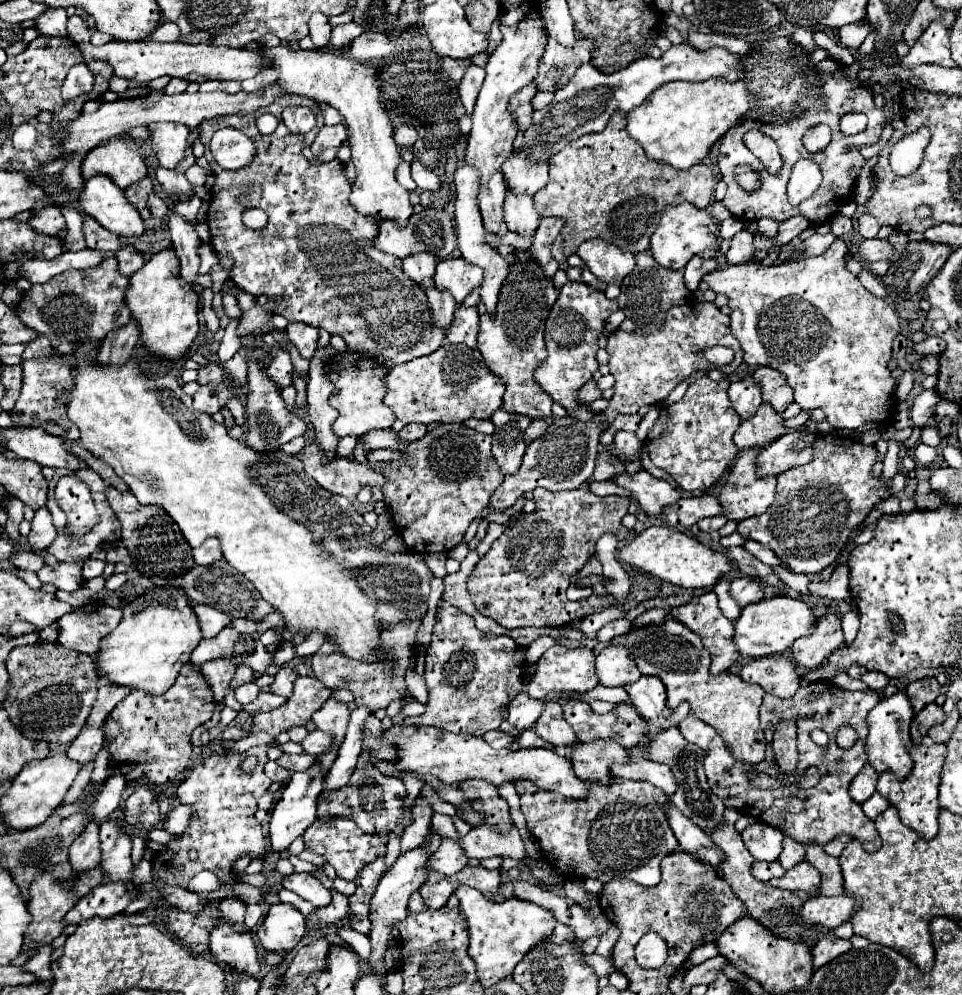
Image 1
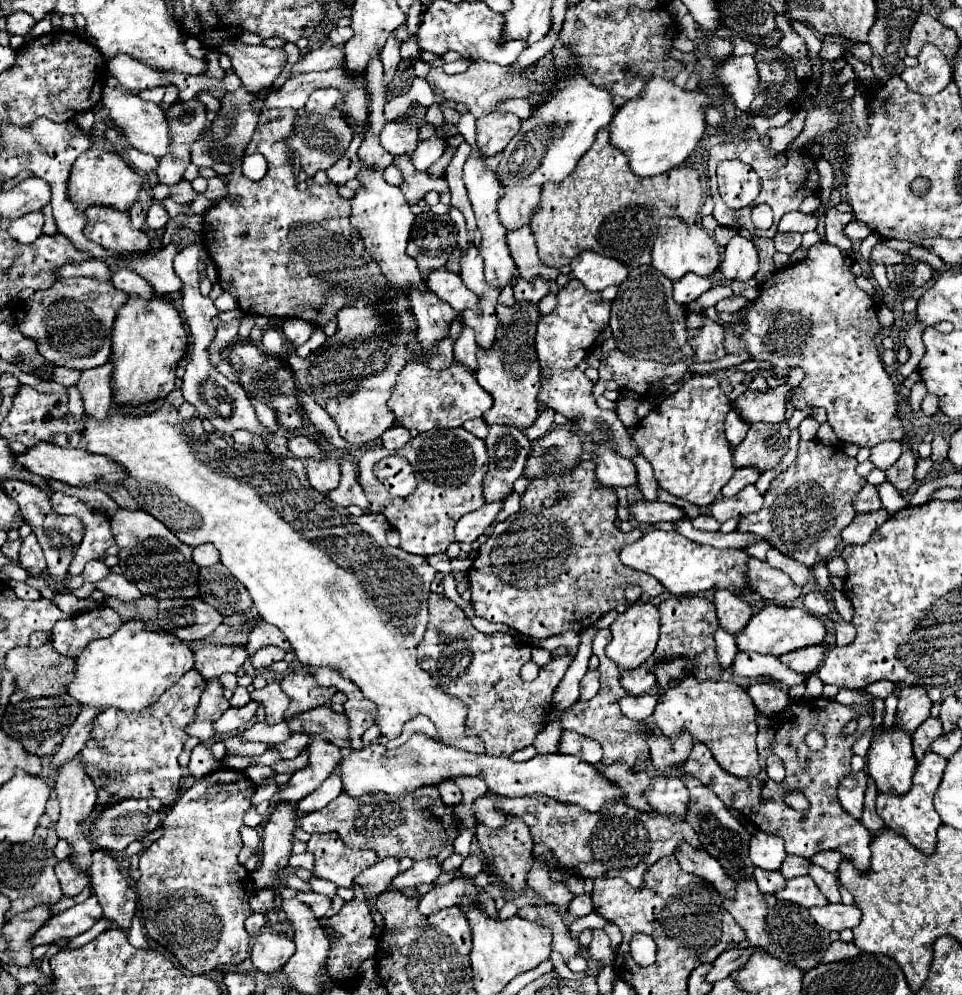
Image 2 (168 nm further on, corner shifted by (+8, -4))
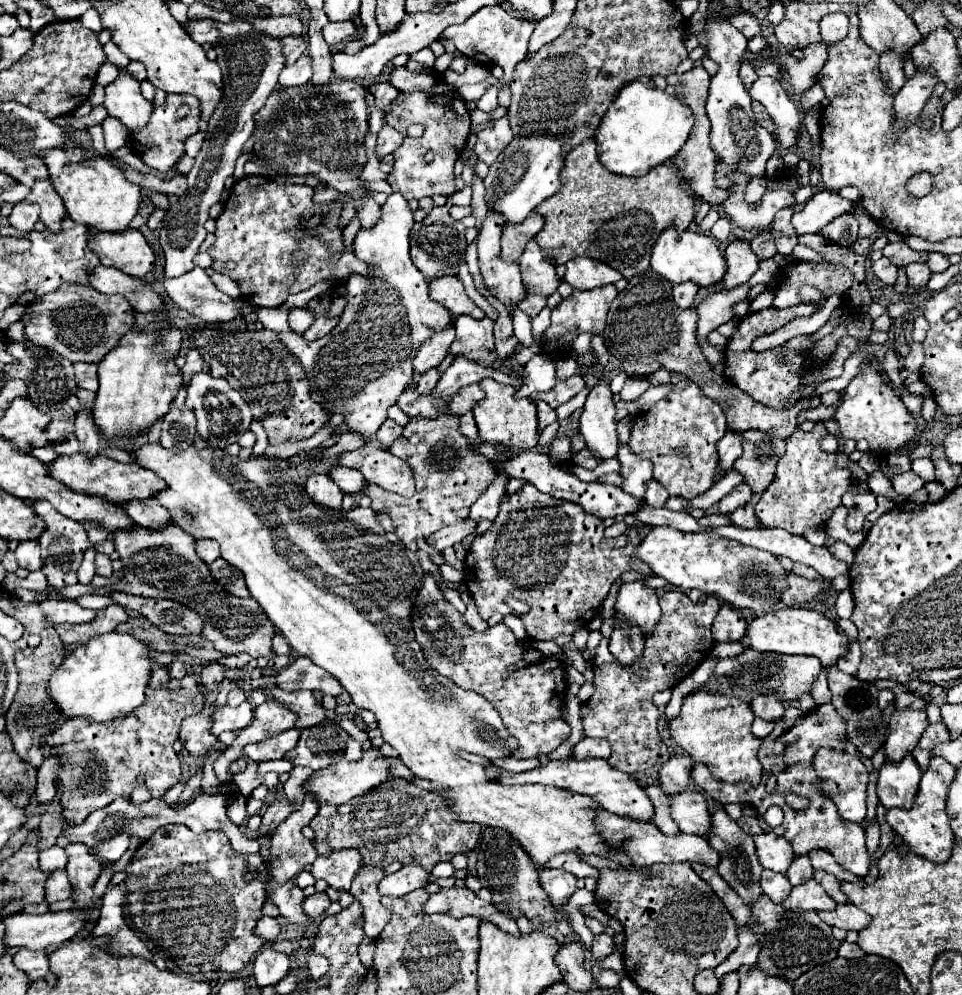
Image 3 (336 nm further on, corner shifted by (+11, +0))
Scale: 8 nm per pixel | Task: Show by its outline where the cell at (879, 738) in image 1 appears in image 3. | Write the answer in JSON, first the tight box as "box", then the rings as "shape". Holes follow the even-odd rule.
{"box":[876,755,922,807],"shape":[[[904,755],[902,761],[886,759],[878,771],[876,793],[884,807],[912,807],[918,791],[922,771],[916,767],[912,755]]]}

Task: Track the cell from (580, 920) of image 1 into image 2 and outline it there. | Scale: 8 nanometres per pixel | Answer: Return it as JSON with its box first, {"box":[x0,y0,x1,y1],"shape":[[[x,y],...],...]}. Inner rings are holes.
{"box":[588,929,615,963],"shape":[[[603,929],[593,930],[593,941],[588,947],[589,957],[601,963],[611,963],[615,953],[611,949],[611,941]]]}

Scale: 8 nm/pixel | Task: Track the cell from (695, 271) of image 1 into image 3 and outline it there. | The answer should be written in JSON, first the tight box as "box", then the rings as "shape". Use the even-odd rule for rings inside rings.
{"box":[672,281,700,309],"shape":[[[688,281],[688,283],[678,283],[678,285],[674,285],[674,289],[672,289],[672,297],[674,297],[674,301],[676,301],[678,307],[686,309],[686,307],[690,307],[690,305],[694,303],[694,297],[696,297],[698,289],[700,289],[700,287],[696,287],[696,283],[692,283],[692,281]]]}

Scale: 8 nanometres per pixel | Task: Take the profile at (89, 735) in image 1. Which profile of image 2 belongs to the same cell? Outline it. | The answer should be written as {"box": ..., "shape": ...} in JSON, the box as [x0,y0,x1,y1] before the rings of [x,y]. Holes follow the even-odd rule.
{"box":[55,757,97,873],"shape":[[[75,757],[71,763],[65,763],[63,769],[57,771],[57,781],[55,781],[55,793],[57,793],[57,799],[61,803],[61,817],[55,825],[55,831],[59,835],[59,839],[65,839],[69,845],[71,845],[71,853],[69,853],[69,859],[75,867],[79,867],[79,871],[87,873],[89,867],[91,867],[91,853],[93,853],[93,845],[91,841],[83,835],[81,831],[81,823],[83,819],[91,813],[93,805],[95,805],[95,797],[97,797],[97,791],[95,791],[95,785],[93,781],[87,777],[87,773],[83,771],[83,765],[79,763],[79,757]]]}

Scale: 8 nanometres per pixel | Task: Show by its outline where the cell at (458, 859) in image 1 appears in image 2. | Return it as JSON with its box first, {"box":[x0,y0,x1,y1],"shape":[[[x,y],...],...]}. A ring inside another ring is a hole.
{"box":[391,859,441,889],"shape":[[[423,859],[423,861],[415,861],[407,871],[401,871],[391,885],[395,889],[417,887],[423,883],[433,883],[439,875],[441,875],[441,865],[437,863],[437,859]]]}

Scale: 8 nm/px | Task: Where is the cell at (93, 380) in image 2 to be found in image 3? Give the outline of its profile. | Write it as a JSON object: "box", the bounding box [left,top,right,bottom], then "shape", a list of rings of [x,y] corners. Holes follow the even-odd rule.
{"box":[74,405,100,457],"shape":[[[82,405],[82,409],[76,413],[76,429],[74,429],[78,441],[80,441],[80,451],[86,453],[88,457],[96,457],[96,451],[100,449],[100,431],[94,423],[92,413]]]}

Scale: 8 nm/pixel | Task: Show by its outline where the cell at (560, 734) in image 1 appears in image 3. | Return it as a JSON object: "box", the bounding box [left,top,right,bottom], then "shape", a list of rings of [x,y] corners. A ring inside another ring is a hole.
{"box":[572,739,610,759],"shape":[[[582,739],[574,749],[572,755],[576,759],[586,759],[586,757],[600,757],[600,759],[608,759],[610,757],[610,745],[606,739]]]}

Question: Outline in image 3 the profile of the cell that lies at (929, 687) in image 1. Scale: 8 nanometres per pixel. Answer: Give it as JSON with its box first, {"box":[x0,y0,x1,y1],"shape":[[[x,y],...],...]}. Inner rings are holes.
{"box":[884,709,928,759],"shape":[[[896,709],[890,717],[890,735],[884,743],[888,759],[902,759],[910,753],[928,725],[922,709]]]}

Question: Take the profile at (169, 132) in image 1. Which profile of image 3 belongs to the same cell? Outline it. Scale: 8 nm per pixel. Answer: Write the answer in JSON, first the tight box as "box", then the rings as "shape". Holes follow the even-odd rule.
{"box":[104,75,154,135],"shape":[[[120,75],[116,81],[106,85],[104,107],[110,117],[122,121],[130,135],[140,127],[146,127],[154,111],[154,105],[142,97],[140,83],[130,75]]]}

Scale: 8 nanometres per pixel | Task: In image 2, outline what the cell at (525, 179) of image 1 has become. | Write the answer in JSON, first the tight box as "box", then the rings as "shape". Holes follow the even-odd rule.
{"box":[499,187,539,231],"shape":[[[511,187],[499,201],[499,217],[507,231],[517,231],[531,223],[533,213],[539,209],[539,187]]]}

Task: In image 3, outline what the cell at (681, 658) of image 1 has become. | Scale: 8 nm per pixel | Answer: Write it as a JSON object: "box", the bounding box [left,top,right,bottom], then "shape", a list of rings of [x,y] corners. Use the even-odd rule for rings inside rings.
{"box":[668,689,762,785],"shape":[[[698,689],[696,693],[690,693],[684,697],[682,701],[682,711],[676,719],[672,719],[668,723],[668,731],[672,735],[672,739],[694,759],[700,761],[704,765],[710,767],[712,775],[720,781],[728,781],[728,783],[736,783],[736,781],[748,781],[750,785],[758,785],[760,777],[762,777],[762,765],[756,759],[758,747],[760,747],[760,739],[752,735],[750,725],[752,725],[754,713],[750,709],[748,703],[744,703],[738,697],[730,697],[730,695],[722,695],[718,691],[704,691]]]}

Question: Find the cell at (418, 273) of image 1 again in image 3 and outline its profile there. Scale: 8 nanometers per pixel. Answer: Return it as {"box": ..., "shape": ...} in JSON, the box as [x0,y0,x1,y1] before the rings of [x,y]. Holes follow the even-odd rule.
{"box":[414,323,454,373],"shape":[[[452,323],[444,331],[432,333],[432,337],[426,339],[420,345],[420,351],[416,351],[414,371],[416,373],[424,373],[430,367],[438,367],[444,361],[452,341],[454,341],[454,325]]]}

